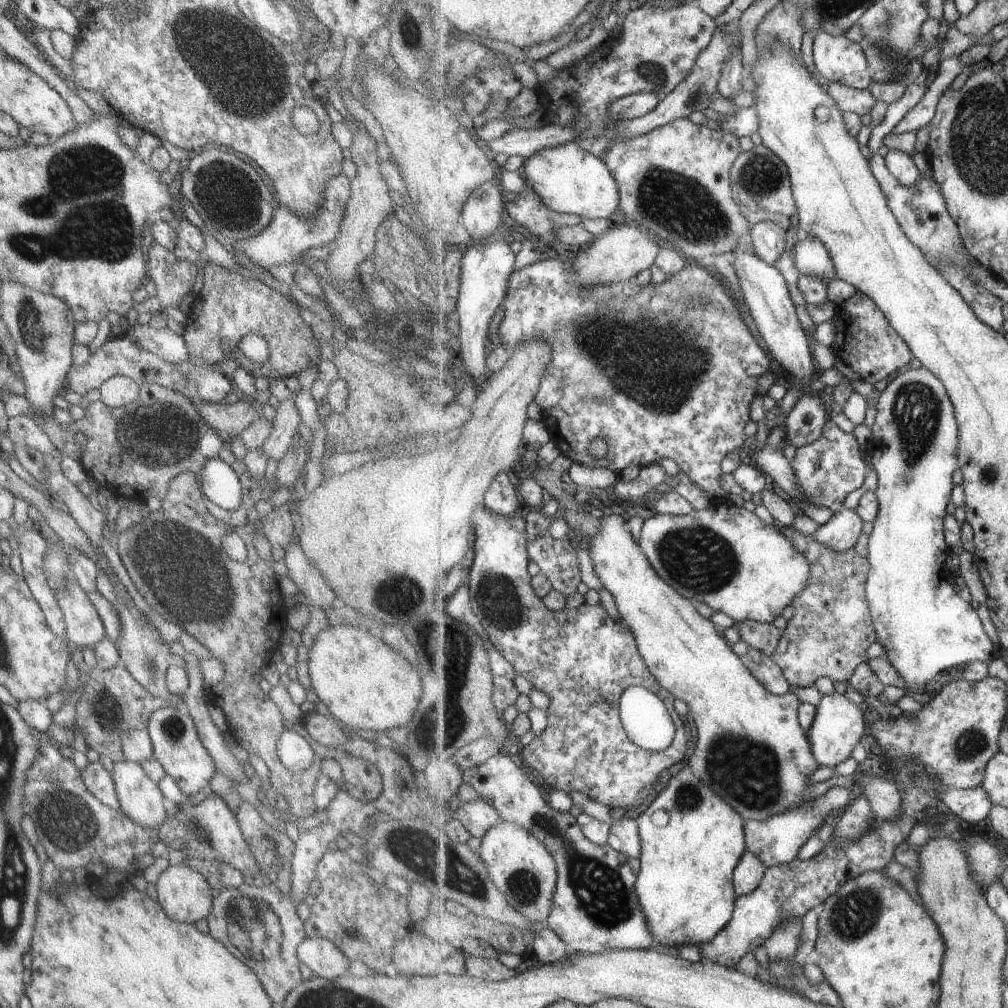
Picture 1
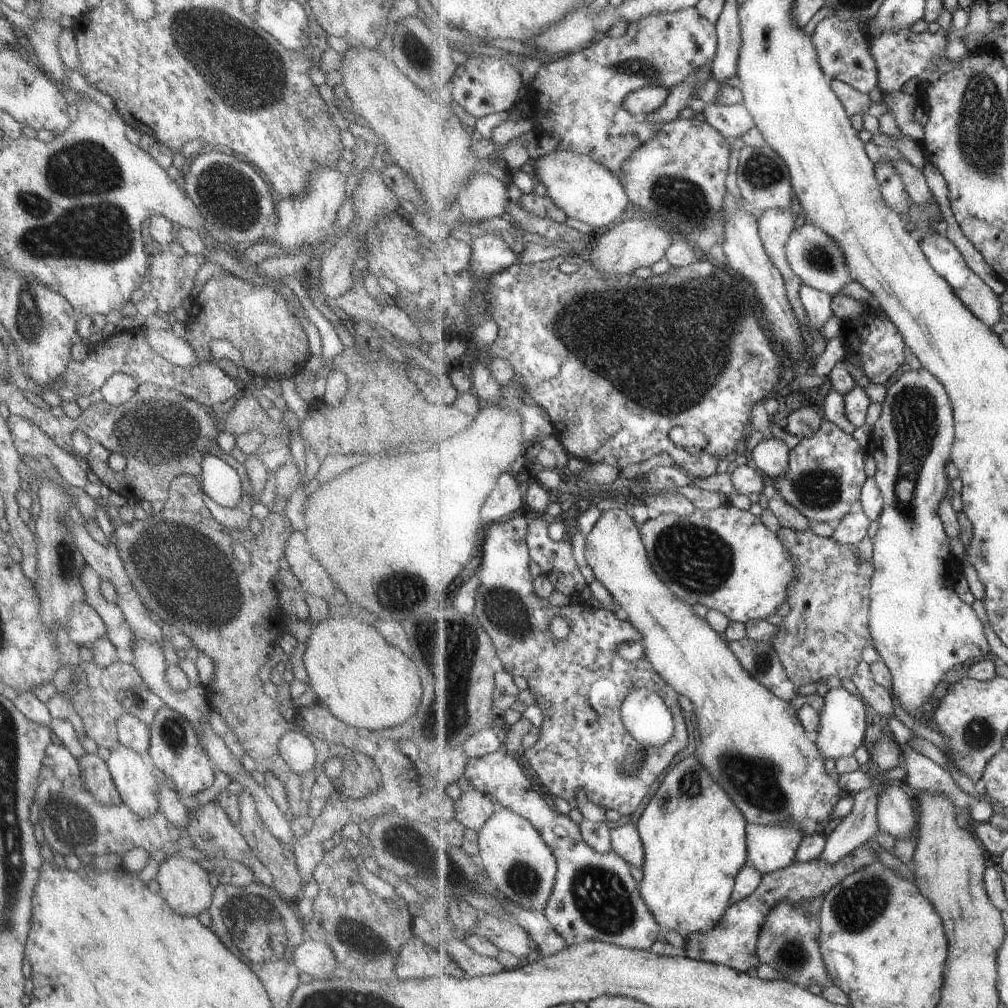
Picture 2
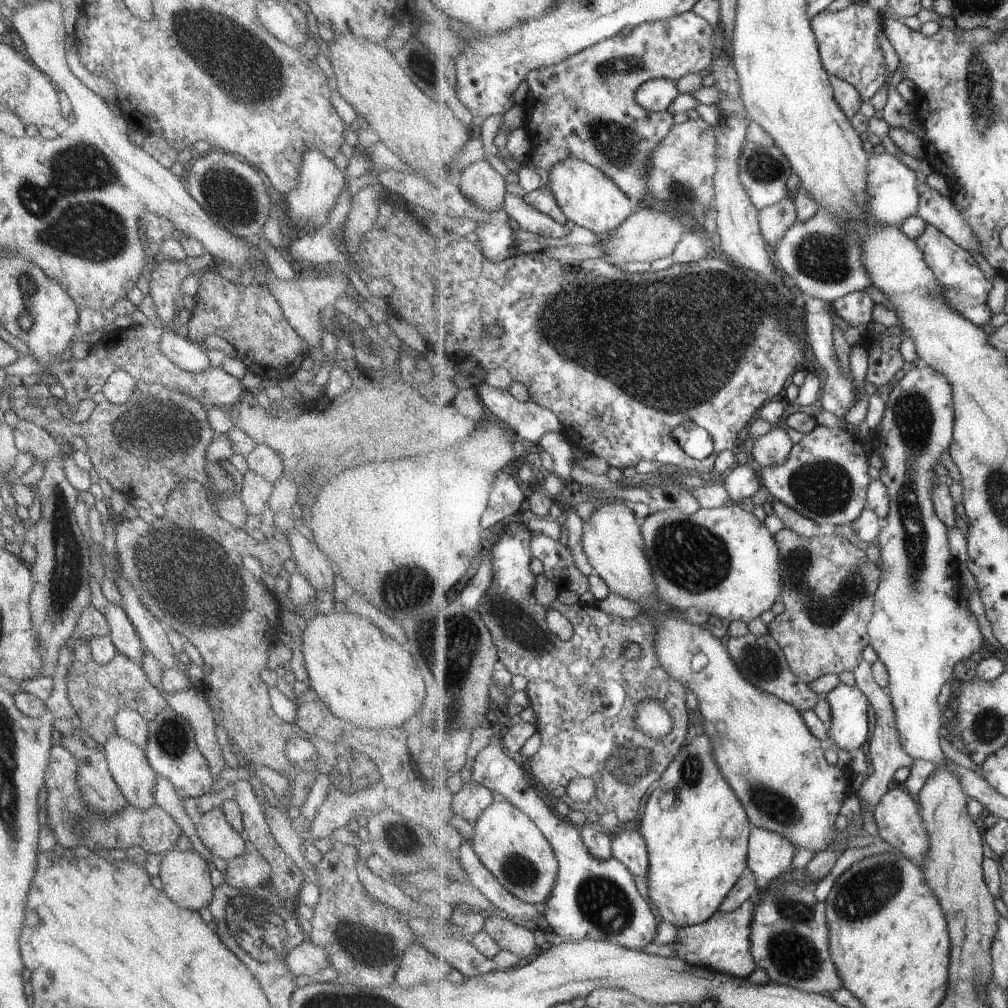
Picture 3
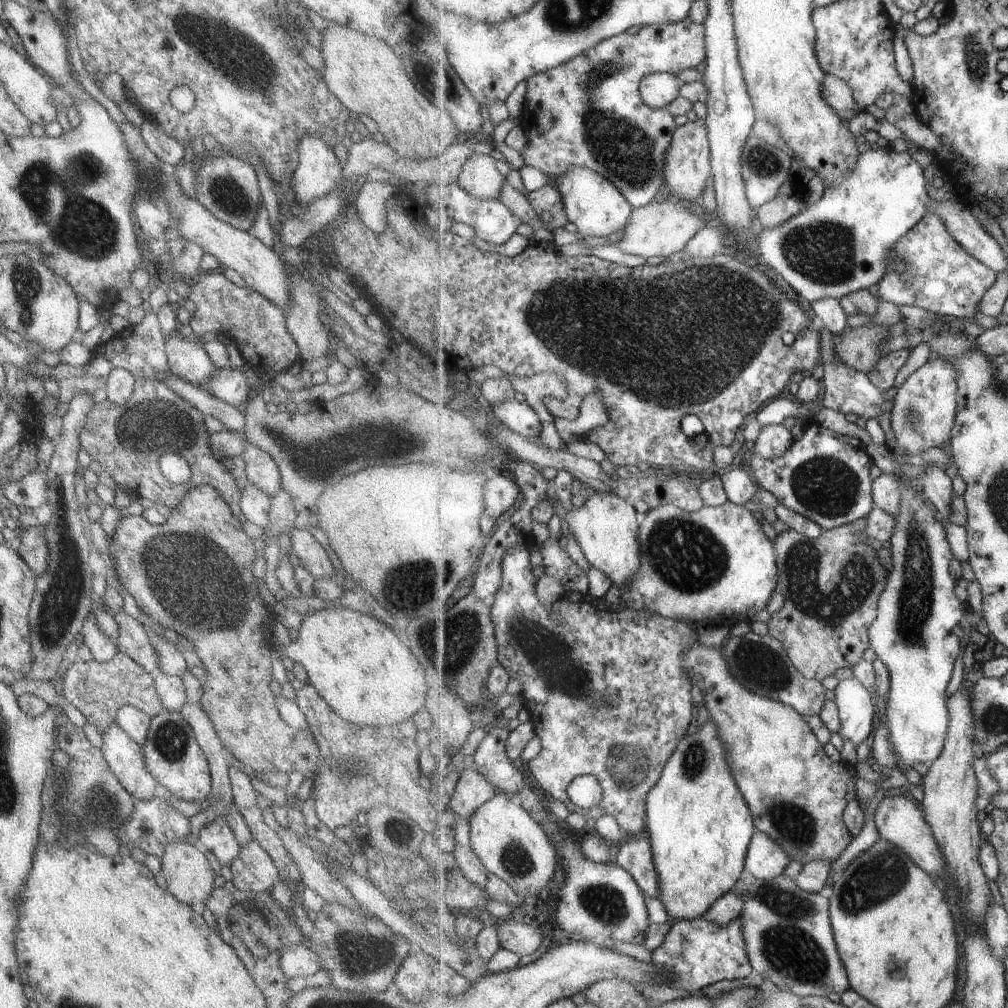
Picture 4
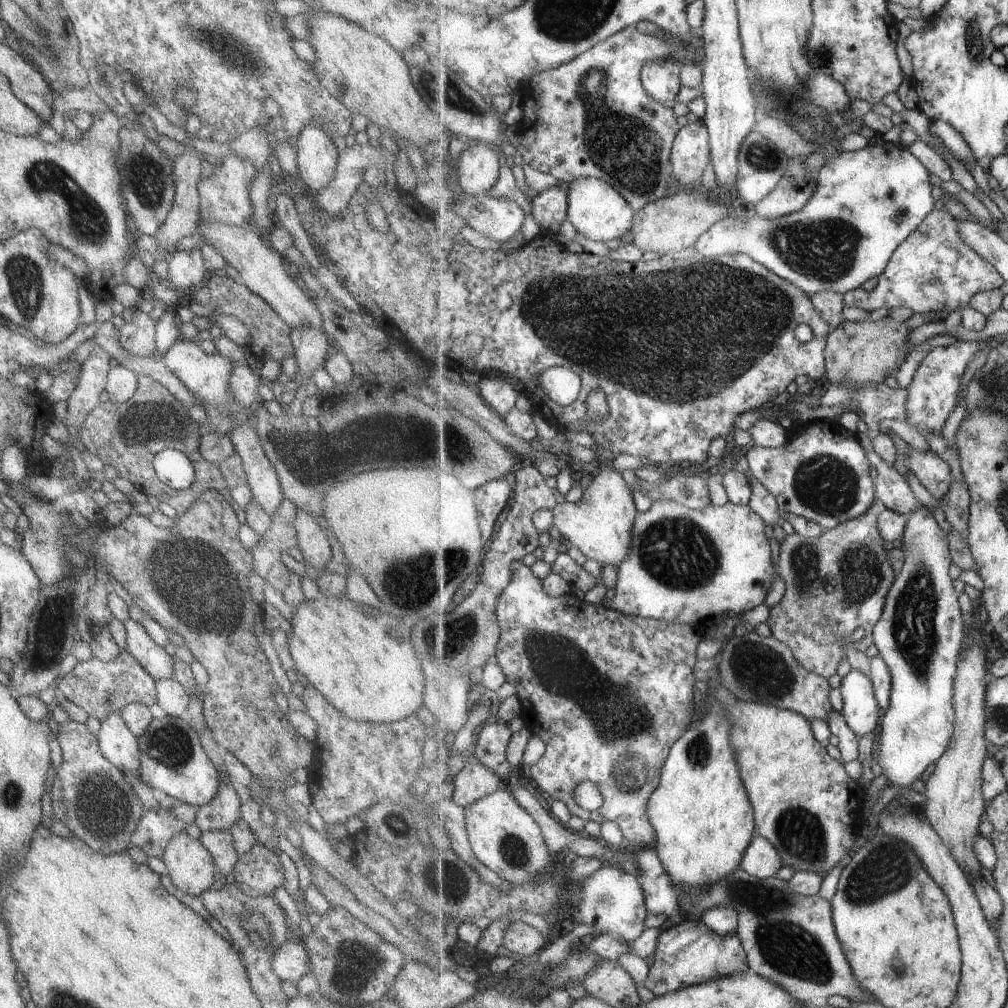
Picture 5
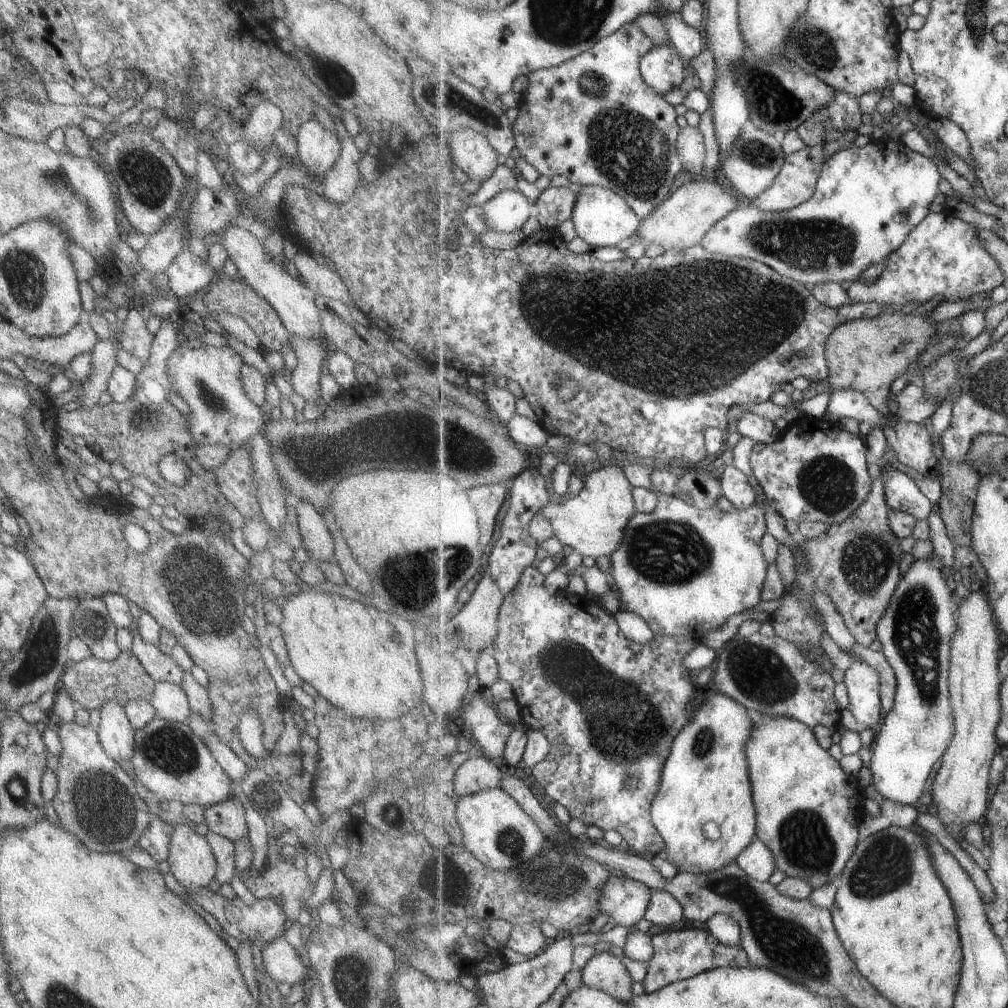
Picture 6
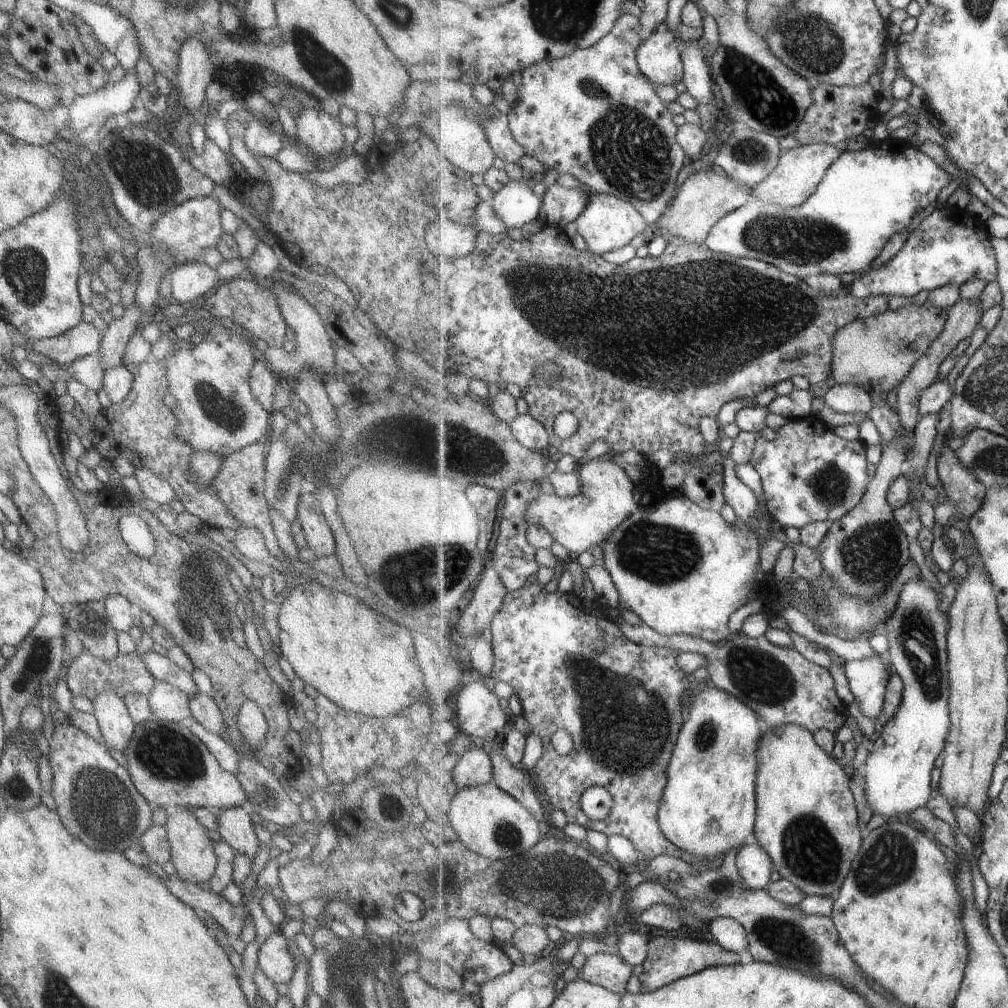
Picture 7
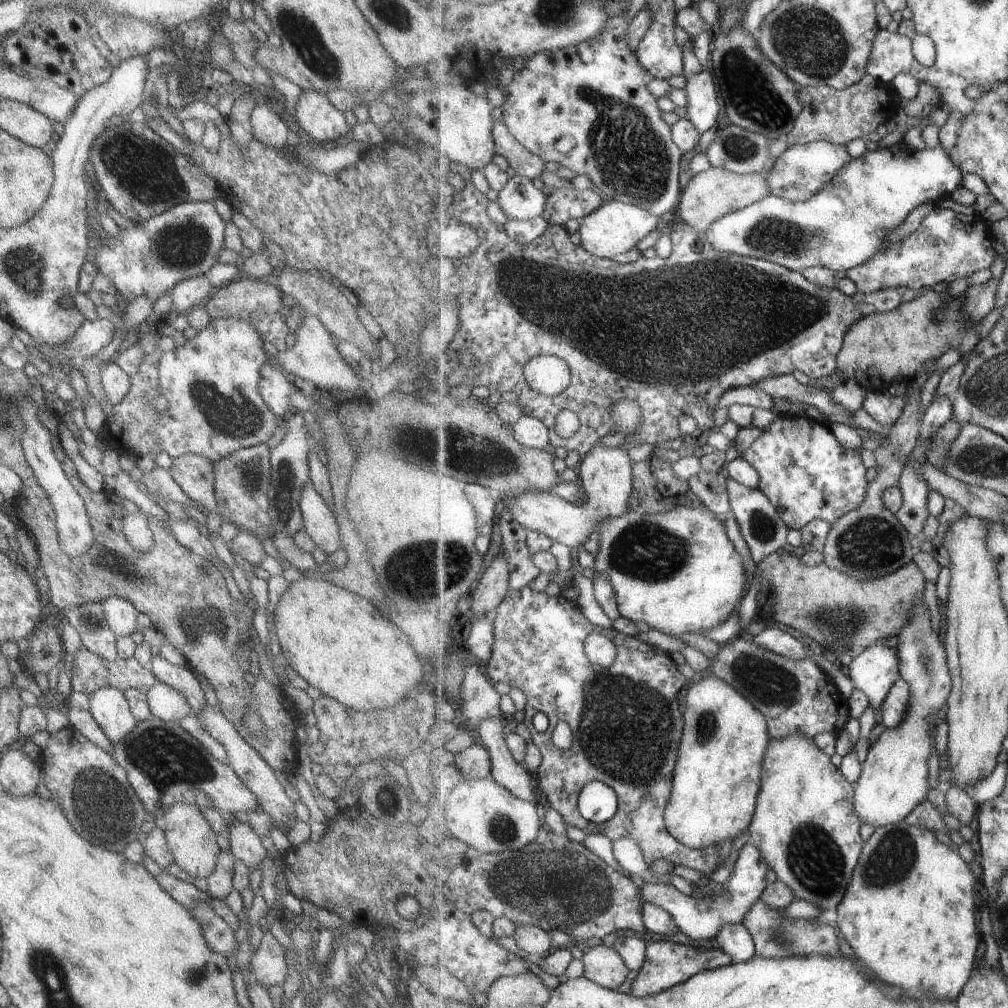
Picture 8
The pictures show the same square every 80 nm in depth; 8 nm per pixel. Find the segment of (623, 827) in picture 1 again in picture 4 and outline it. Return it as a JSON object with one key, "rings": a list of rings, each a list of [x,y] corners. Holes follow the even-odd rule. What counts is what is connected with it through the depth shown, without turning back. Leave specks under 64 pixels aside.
{"rings":[[[630,836],[616,845],[618,853],[615,861],[633,875],[646,895],[660,900],[659,875],[649,839]]]}

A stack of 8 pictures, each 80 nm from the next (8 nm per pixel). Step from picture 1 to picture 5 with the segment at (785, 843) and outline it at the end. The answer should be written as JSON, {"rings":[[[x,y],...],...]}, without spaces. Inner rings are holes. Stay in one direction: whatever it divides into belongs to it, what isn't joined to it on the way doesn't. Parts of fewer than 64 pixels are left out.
{"rings":[[[757,834],[745,853],[741,868],[761,879],[768,879],[777,875],[783,867],[783,857],[779,850],[767,838]]]}

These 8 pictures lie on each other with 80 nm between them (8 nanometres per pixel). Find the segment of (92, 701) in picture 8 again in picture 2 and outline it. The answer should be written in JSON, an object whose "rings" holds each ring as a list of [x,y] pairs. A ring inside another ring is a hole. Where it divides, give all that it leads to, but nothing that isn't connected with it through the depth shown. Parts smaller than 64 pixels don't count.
{"rings":[[[118,744],[108,751],[106,767],[121,804],[131,813],[145,818],[159,812],[156,793],[158,782],[146,759]]]}

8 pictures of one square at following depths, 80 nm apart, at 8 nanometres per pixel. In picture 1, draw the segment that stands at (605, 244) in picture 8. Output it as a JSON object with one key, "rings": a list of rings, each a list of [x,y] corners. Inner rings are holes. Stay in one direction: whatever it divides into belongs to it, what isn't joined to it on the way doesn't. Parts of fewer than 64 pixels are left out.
{"rings":[[[577,142],[557,148],[545,148],[527,159],[521,173],[529,180],[545,206],[559,213],[568,213],[583,219],[604,219],[621,206],[621,188],[602,158],[583,150]]]}

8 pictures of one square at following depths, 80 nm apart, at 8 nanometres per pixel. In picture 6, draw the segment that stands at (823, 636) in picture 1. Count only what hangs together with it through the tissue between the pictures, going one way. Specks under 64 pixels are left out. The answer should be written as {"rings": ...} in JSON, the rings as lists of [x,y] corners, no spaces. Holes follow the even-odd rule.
{"rings":[[[887,462],[881,465],[881,476],[874,479],[874,487],[867,502],[847,520],[831,526],[819,538],[805,541],[799,536],[799,549],[793,552],[796,571],[794,582],[790,591],[781,596],[780,607],[768,618],[776,628],[777,635],[795,643],[810,663],[829,672],[834,668],[833,660],[821,648],[821,634],[825,626],[823,613],[817,610],[814,601],[815,588],[831,597],[856,640],[868,647],[878,639],[877,625],[884,617],[902,579],[900,560],[905,553],[899,546],[900,538],[893,534],[891,508],[885,496],[884,476],[890,468]],[[813,608],[816,608],[817,614]],[[803,649],[811,652],[806,654]]]}

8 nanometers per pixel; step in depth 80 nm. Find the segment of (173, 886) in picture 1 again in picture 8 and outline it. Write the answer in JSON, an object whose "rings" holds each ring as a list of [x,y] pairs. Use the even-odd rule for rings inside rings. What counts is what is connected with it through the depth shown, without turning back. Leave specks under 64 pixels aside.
{"rings":[[[187,803],[172,804],[161,816],[160,825],[164,832],[164,839],[170,850],[173,863],[191,876],[191,878],[207,878],[216,863],[216,854],[219,852],[216,834],[200,813],[197,805]]]}

